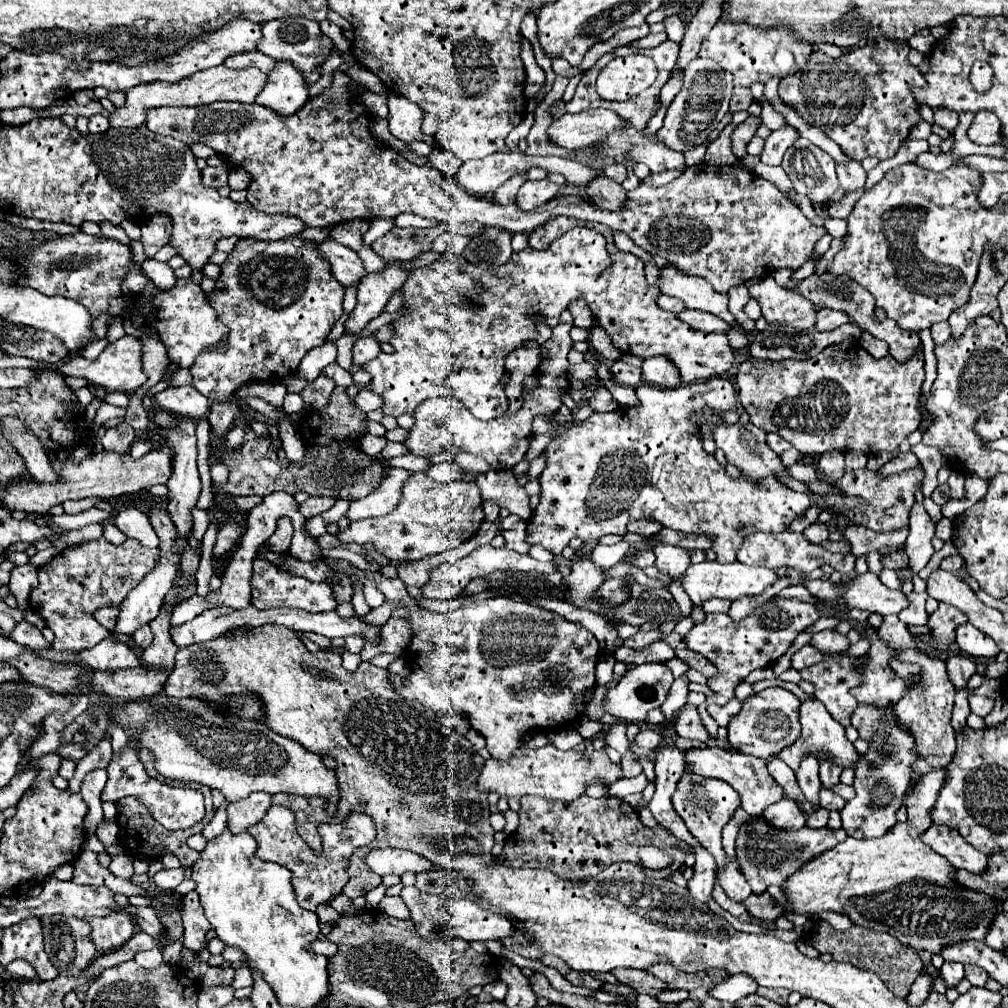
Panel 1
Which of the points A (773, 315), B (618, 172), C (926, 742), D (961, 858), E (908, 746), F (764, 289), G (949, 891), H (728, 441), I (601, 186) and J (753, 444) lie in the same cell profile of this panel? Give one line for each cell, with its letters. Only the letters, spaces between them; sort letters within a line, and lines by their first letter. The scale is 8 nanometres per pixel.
A F
B
C
D
E
G
H J
I

